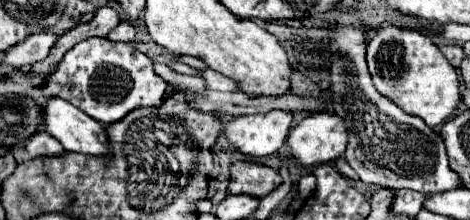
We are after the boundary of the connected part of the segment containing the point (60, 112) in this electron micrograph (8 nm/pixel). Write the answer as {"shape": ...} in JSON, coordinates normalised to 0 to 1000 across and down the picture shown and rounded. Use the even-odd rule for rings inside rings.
{"shape":[[[104,445],[91,482],[91,573],[143,691],[219,709],[232,691],[223,573],[134,445]]]}

